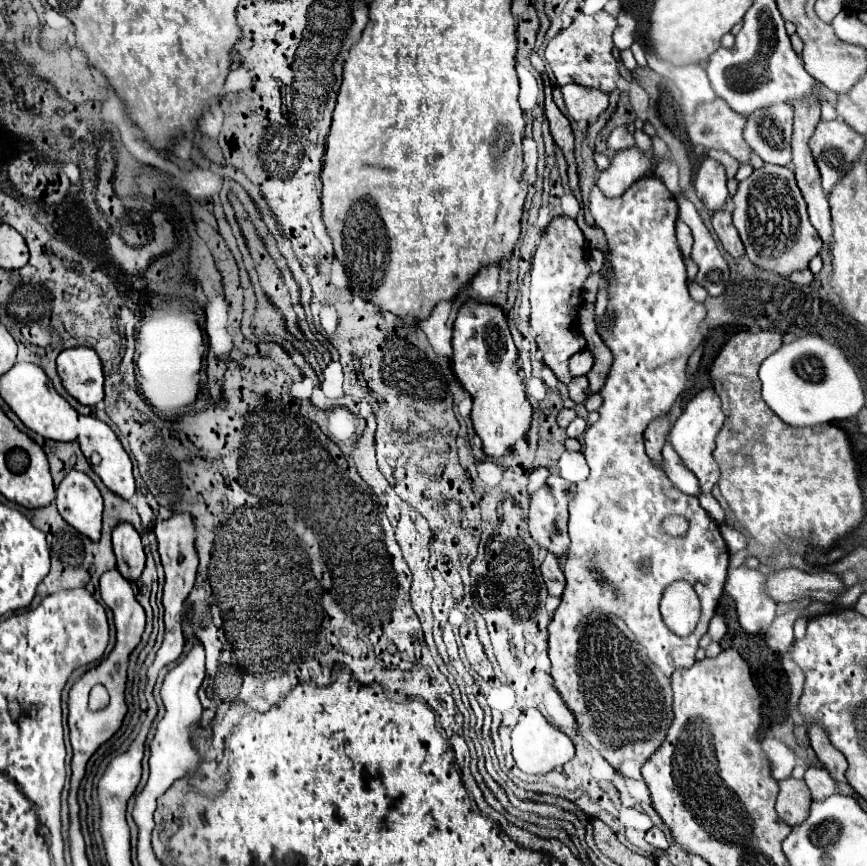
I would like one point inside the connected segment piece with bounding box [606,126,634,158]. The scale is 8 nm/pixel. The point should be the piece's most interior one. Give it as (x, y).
(620, 138)

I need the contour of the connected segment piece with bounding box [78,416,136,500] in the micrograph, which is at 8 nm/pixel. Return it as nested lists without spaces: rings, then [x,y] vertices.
[[[80,416],[80,436],[78,436],[78,444],[86,456],[86,460],[90,462],[92,470],[100,476],[100,480],[104,482],[104,486],[118,494],[124,500],[130,500],[136,492],[134,488],[134,476],[132,476],[132,460],[126,454],[126,450],[122,448],[120,440],[116,438],[116,434],[110,430],[108,424],[104,424],[98,418],[92,416]]]

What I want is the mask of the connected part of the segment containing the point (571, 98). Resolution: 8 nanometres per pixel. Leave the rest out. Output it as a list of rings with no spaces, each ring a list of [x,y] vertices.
[[[580,84],[562,86],[562,96],[572,120],[590,120],[608,108],[608,94]]]

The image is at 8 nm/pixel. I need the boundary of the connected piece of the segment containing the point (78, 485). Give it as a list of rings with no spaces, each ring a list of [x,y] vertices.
[[[68,472],[56,494],[60,516],[90,540],[100,540],[102,496],[84,472]]]

